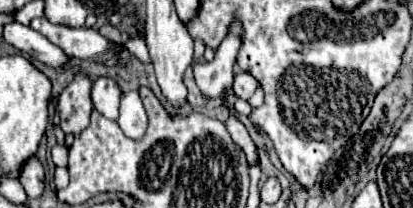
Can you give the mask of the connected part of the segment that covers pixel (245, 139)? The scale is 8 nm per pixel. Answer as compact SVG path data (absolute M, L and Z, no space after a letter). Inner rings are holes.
M231 117L225 125L227 125L227 131L229 131L231 139L235 141L235 145L243 149L243 153L247 157L247 165L257 165L259 163L259 153L257 153L257 147L253 143L253 139L247 133L247 129L237 121L237 117Z

